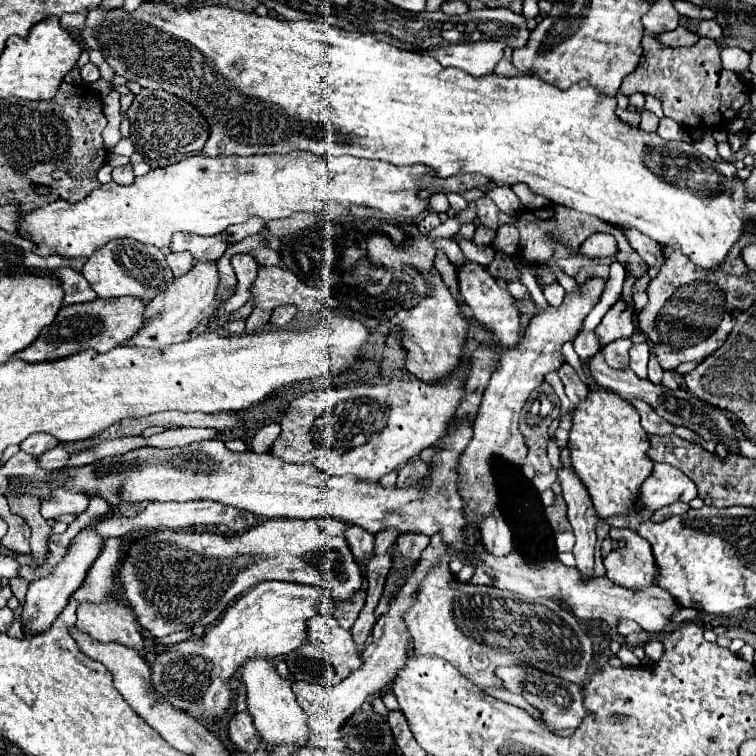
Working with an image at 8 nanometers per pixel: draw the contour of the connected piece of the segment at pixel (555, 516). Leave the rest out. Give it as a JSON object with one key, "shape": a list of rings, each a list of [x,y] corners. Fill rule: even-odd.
{"shape":[[[555,495],[555,503],[545,509],[545,515],[555,531],[571,531],[571,523],[567,519],[567,505],[561,495]]]}

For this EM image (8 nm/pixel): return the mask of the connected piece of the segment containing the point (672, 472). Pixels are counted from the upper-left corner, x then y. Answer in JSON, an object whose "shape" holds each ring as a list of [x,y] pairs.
{"shape":[[[659,463],[653,467],[647,481],[643,481],[643,485],[639,487],[635,509],[653,513],[675,501],[689,503],[695,497],[697,497],[697,487],[685,473],[679,473],[679,469],[671,465]]]}

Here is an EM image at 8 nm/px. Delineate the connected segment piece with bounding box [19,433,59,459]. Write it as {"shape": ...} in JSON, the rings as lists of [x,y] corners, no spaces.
{"shape":[[[39,433],[39,435],[27,437],[27,441],[21,441],[19,447],[21,447],[21,451],[25,451],[25,453],[29,453],[29,455],[33,455],[37,459],[39,455],[43,455],[45,451],[49,451],[49,449],[53,449],[57,445],[59,445],[59,441],[55,441],[55,437]]]}

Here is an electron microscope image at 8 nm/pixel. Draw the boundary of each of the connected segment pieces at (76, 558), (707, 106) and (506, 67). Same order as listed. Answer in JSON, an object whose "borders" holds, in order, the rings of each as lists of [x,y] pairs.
{"borders":[[[[95,517],[71,543],[71,547],[67,549],[67,553],[61,557],[61,561],[51,569],[51,573],[47,577],[41,577],[37,581],[33,581],[29,585],[27,591],[27,599],[23,603],[23,615],[21,621],[25,627],[33,629],[35,633],[47,631],[51,627],[51,623],[57,619],[57,615],[65,609],[65,605],[69,603],[69,597],[83,585],[87,571],[91,569],[95,557],[99,557],[101,549],[103,549],[103,537],[99,537],[99,533],[95,533],[95,525],[101,521],[103,517]]],[[[643,37],[643,55],[639,65],[621,83],[623,95],[655,95],[663,103],[665,117],[677,121],[683,129],[715,129],[733,121],[739,109],[749,101],[749,87],[737,73],[723,69],[719,47],[711,39],[699,39],[691,47],[665,47],[655,37]]],[[[505,49],[505,53],[503,53],[503,58],[496,65],[495,69],[493,69],[493,73],[495,73],[495,75],[501,75],[504,77],[519,76],[519,71],[517,71],[517,69],[513,67],[511,63],[512,55],[513,49]]]]}

